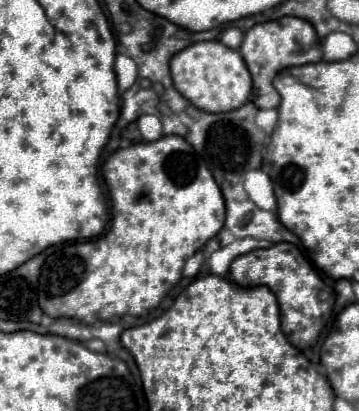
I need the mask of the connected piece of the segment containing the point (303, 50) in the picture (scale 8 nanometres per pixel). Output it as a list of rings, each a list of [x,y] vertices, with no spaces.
[[[284,16],[280,20],[252,26],[244,34],[244,42],[240,46],[240,52],[242,52],[242,58],[244,58],[250,74],[252,74],[252,80],[254,80],[252,102],[258,108],[278,108],[280,94],[272,86],[272,80],[280,70],[322,60],[322,44],[318,40],[314,26],[308,20],[296,18],[296,16]]]

